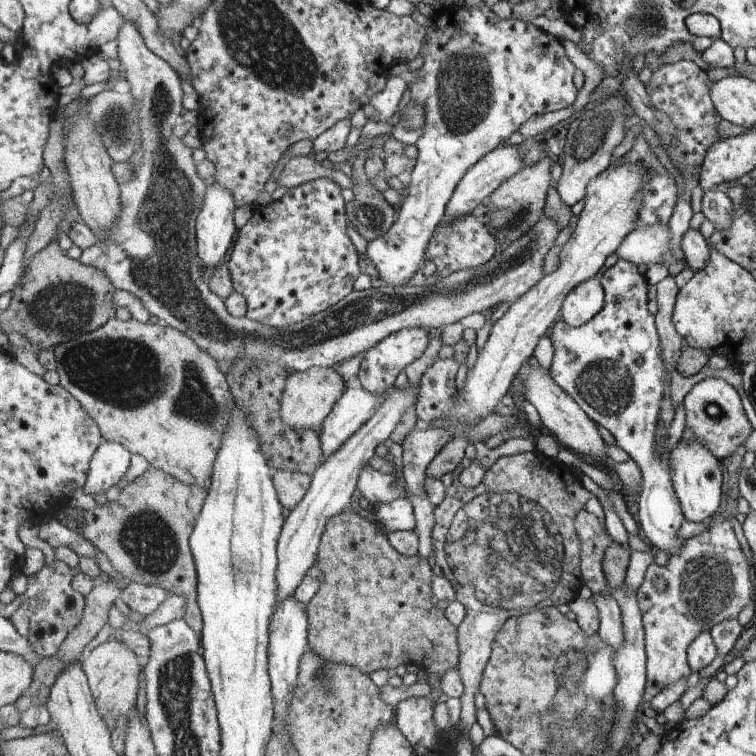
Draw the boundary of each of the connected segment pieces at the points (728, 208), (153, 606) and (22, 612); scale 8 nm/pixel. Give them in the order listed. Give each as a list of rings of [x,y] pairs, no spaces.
[[[713,188],[704,191],[701,197],[700,212],[713,224],[715,231],[722,231],[731,224],[733,220],[731,214],[736,211],[725,193]]]
[[[130,581],[127,587],[121,592],[121,598],[131,611],[147,616],[155,612],[165,600],[167,600],[167,591],[155,585],[146,585]]]
[[[65,562],[47,564],[34,577],[28,577],[26,593],[22,603],[10,619],[17,630],[30,642],[38,658],[53,657],[63,641],[82,621],[86,610],[86,597],[72,585],[79,568],[68,567]]]

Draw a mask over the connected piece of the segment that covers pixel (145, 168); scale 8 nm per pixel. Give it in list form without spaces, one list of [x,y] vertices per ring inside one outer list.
[[[131,22],[124,23],[117,42],[118,60],[125,68],[125,80],[130,83],[130,90],[137,99],[134,113],[137,113],[140,118],[142,147],[127,162],[131,163],[134,168],[134,178],[120,185],[124,204],[123,212],[118,226],[111,235],[108,235],[108,240],[105,242],[105,246],[108,246],[108,249],[105,249],[105,255],[109,257],[105,272],[118,289],[136,294],[152,315],[159,318],[161,322],[192,336],[202,349],[208,350],[209,354],[214,355],[217,360],[221,362],[229,360],[232,364],[241,359],[246,359],[247,362],[275,362],[293,373],[306,371],[313,367],[331,368],[361,352],[367,352],[397,331],[413,327],[442,329],[458,323],[459,320],[463,320],[465,316],[474,312],[494,310],[493,307],[501,306],[501,302],[507,301],[513,304],[538,282],[541,282],[546,275],[545,259],[548,252],[554,245],[557,245],[561,230],[555,220],[543,216],[529,233],[512,242],[507,249],[495,254],[489,262],[479,268],[466,268],[457,274],[440,277],[441,282],[437,282],[437,285],[427,285],[422,288],[407,285],[384,289],[371,288],[365,292],[355,290],[329,310],[285,328],[270,327],[248,316],[232,315],[228,311],[225,300],[216,295],[210,289],[209,283],[202,278],[204,267],[198,253],[196,222],[204,205],[209,181],[199,176],[198,163],[195,162],[193,149],[187,148],[183,140],[177,139],[173,134],[179,122],[179,116],[185,111],[181,106],[183,88],[181,88],[180,74],[172,64],[156,56],[145,46],[145,39],[141,37],[139,30]]]

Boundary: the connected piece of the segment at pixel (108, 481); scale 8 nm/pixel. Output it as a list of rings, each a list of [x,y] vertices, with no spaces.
[[[107,440],[101,443],[92,458],[84,492],[91,496],[107,494],[108,488],[117,486],[127,476],[133,455],[124,444]]]

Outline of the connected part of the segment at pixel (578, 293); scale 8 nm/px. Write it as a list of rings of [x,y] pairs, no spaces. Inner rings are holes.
[[[590,278],[582,282],[565,299],[562,309],[563,320],[578,327],[592,320],[604,309],[606,292],[599,278]]]

